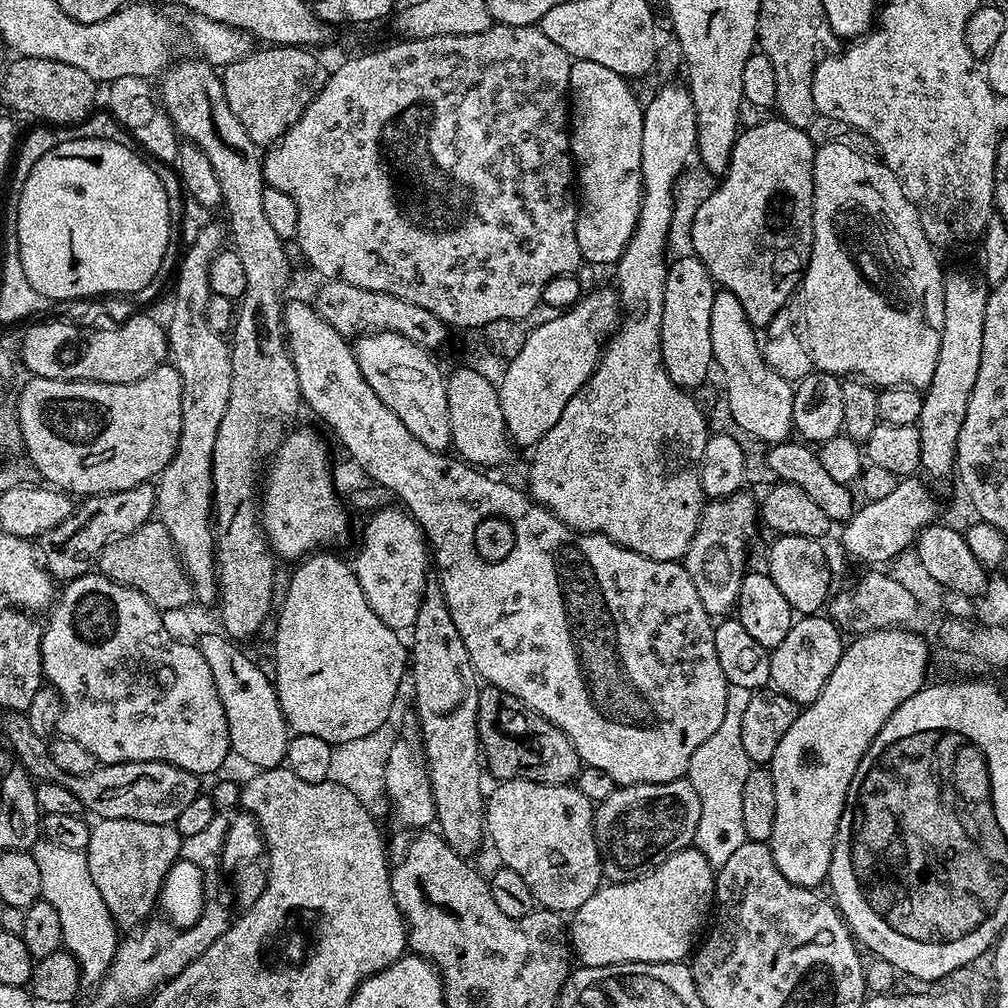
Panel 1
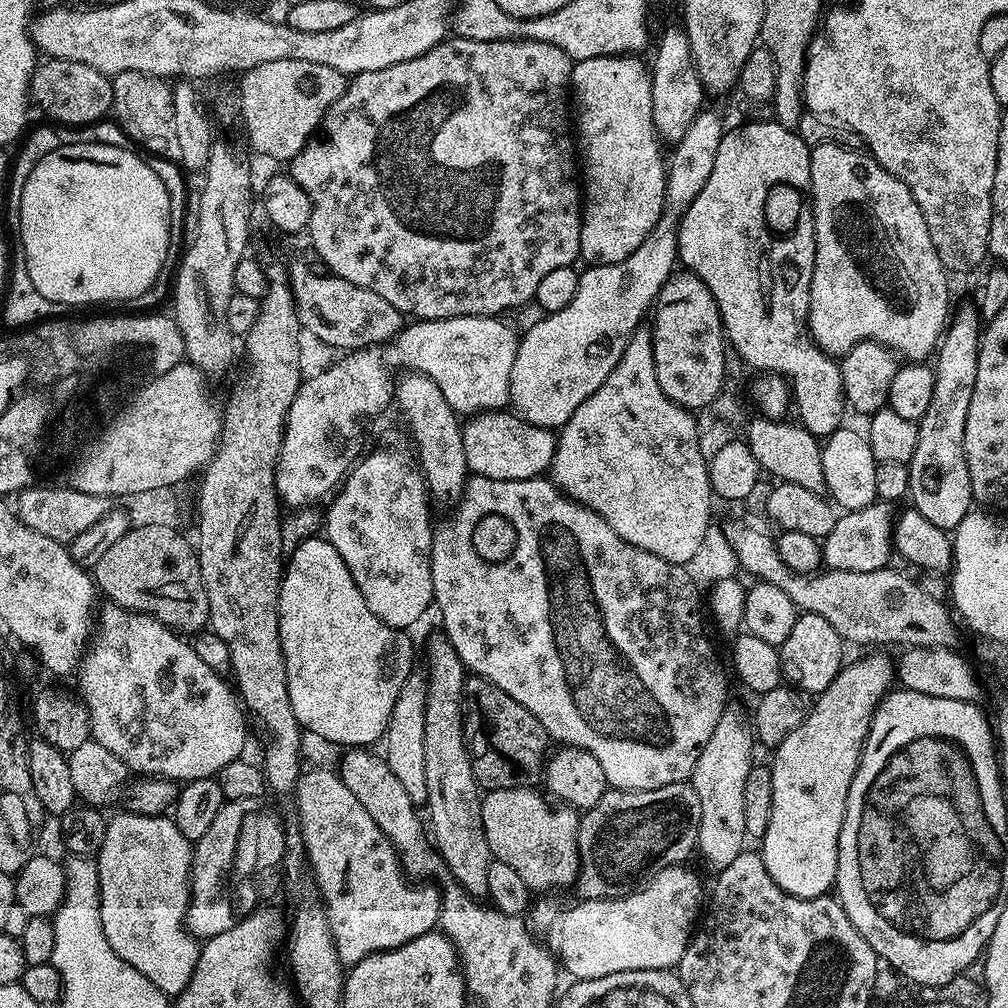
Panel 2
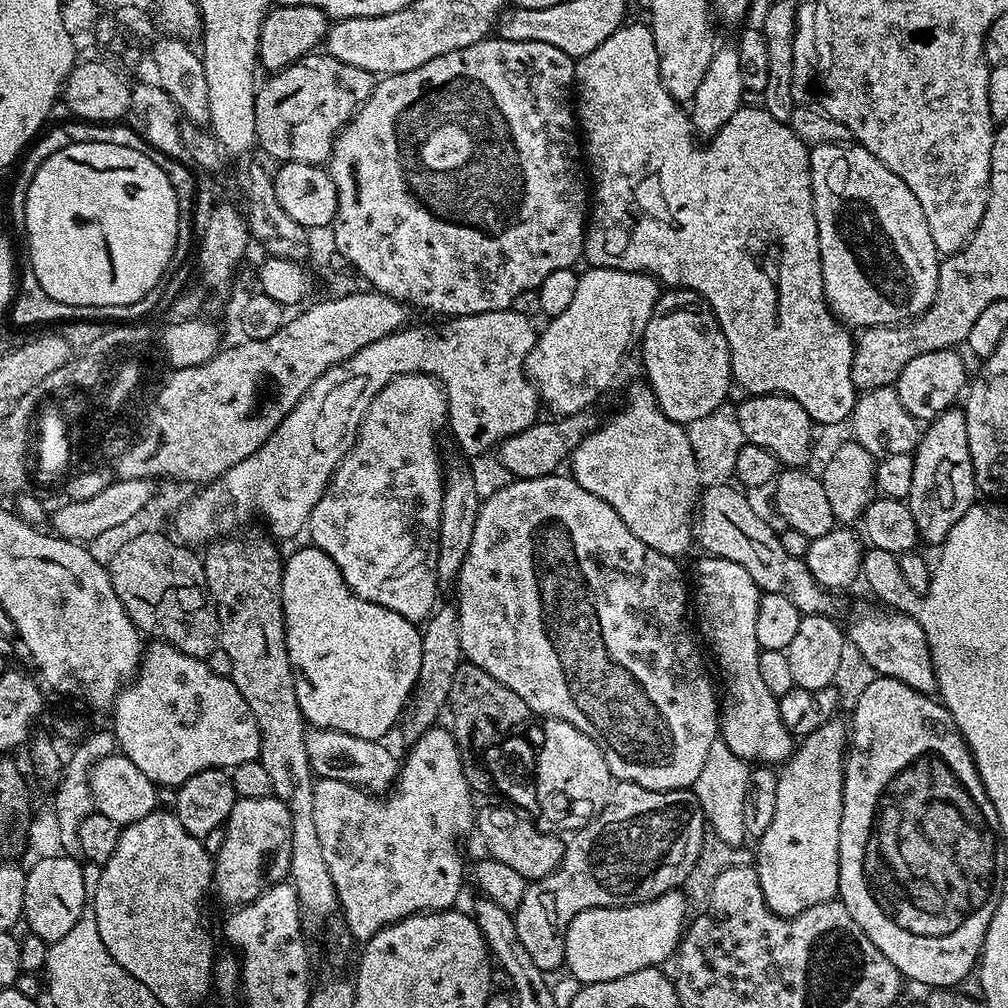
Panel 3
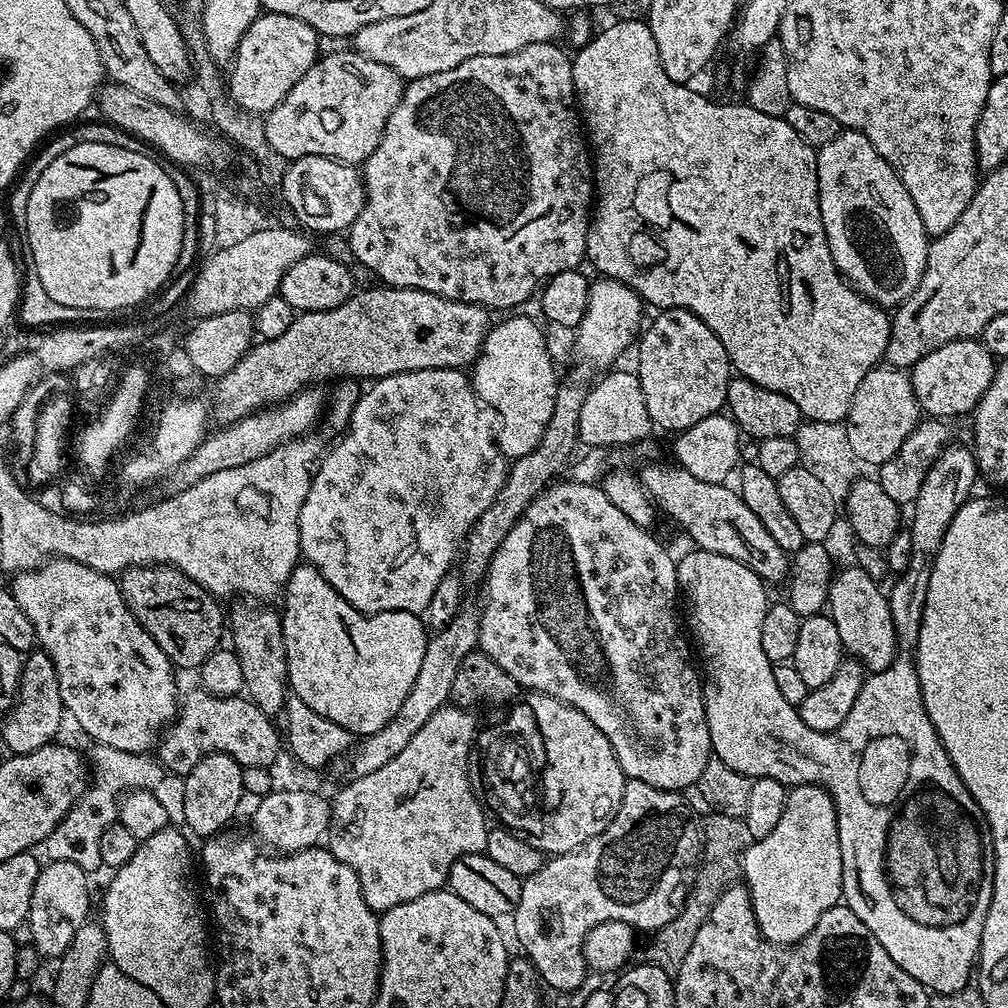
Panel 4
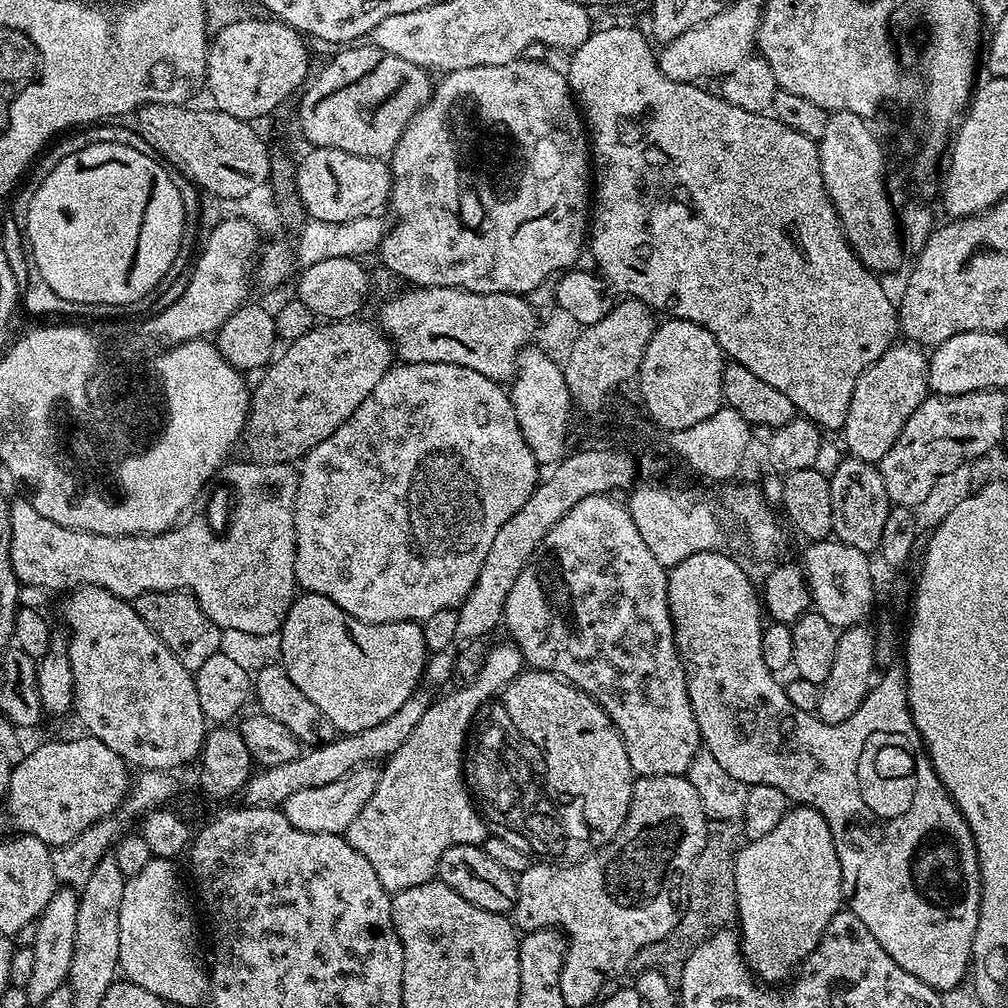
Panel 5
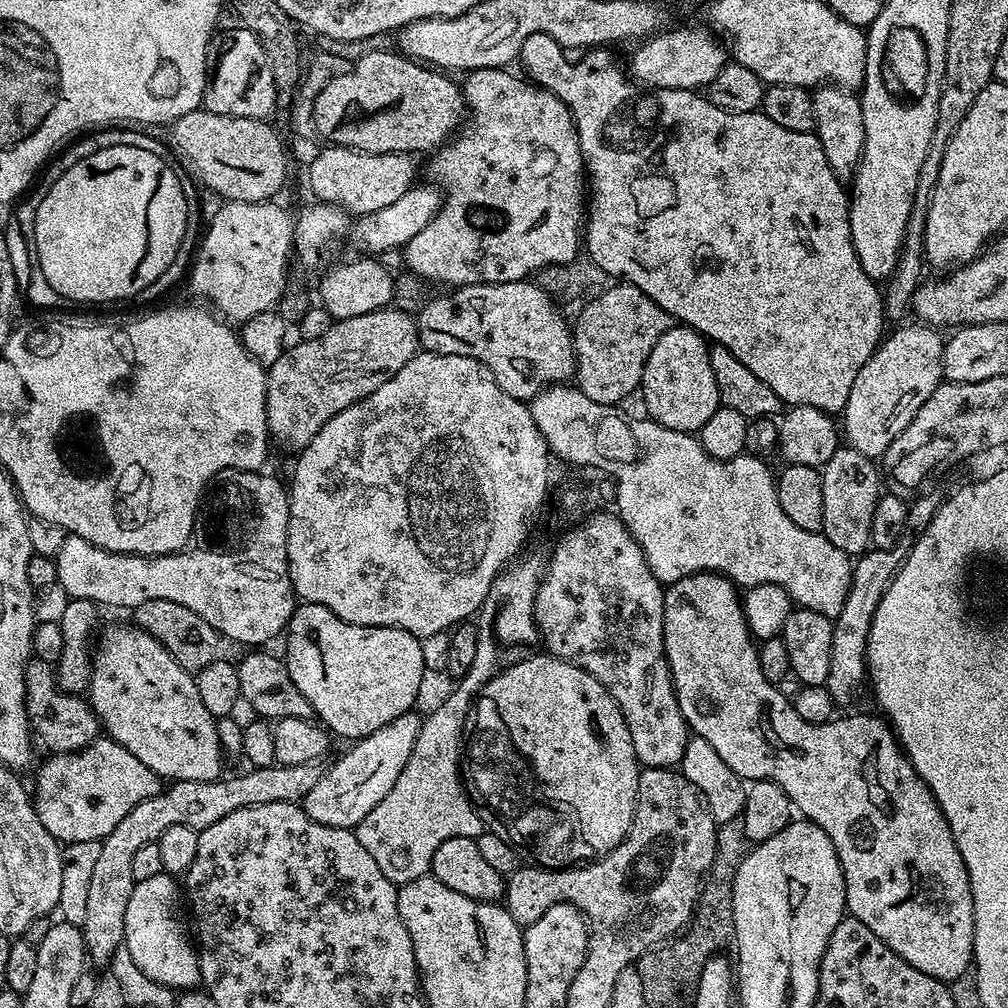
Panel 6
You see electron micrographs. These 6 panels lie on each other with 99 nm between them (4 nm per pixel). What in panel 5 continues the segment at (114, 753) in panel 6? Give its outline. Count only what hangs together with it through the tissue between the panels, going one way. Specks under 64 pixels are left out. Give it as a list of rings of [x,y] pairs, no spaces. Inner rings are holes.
[[[80,734],[77,740],[52,740],[49,744],[40,744],[13,767],[6,793],[8,816],[17,833],[38,838],[51,849],[62,847],[78,838],[92,824],[106,819],[119,809],[129,794],[128,772],[129,765],[125,764],[121,756],[114,754],[110,746],[98,742],[98,738],[87,734]]]

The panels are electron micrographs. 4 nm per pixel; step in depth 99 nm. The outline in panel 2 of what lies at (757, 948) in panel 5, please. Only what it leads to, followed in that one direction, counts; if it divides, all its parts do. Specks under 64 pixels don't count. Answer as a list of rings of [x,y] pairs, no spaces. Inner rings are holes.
[[[864,656],[853,664],[845,663],[834,682],[815,697],[816,705],[807,709],[802,726],[798,726],[798,730],[790,730],[790,734],[786,734],[784,741],[775,748],[773,756],[776,757],[770,760],[774,802],[770,806],[770,826],[766,826],[766,834],[762,838],[762,855],[770,878],[782,886],[787,896],[814,898],[825,895],[835,885],[838,838],[844,825],[846,798],[858,770],[872,715],[893,684],[894,668],[884,656]]]

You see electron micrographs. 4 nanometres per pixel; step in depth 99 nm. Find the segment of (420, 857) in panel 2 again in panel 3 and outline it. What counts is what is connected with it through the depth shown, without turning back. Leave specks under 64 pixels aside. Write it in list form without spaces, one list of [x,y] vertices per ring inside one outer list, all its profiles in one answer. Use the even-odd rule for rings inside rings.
[[[312,728],[305,731],[304,741],[306,758],[310,758],[312,771],[319,779],[334,778],[355,788],[363,788],[365,792],[384,794],[396,783],[396,777],[400,774],[398,756],[396,760],[384,740],[354,738],[354,734],[346,734],[342,730]]]

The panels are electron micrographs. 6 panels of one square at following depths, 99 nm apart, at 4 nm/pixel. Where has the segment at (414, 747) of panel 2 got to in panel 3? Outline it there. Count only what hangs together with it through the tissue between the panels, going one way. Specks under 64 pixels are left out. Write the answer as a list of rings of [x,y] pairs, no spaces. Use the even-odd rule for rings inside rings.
[[[455,603],[439,605],[432,615],[425,621],[421,636],[422,640],[422,661],[419,666],[419,674],[416,678],[416,685],[409,697],[401,719],[398,724],[405,745],[412,745],[429,728],[435,724],[442,709],[447,705],[450,692],[450,685],[453,681],[453,674],[457,666],[462,662],[463,652],[461,640],[458,638],[458,614]]]

